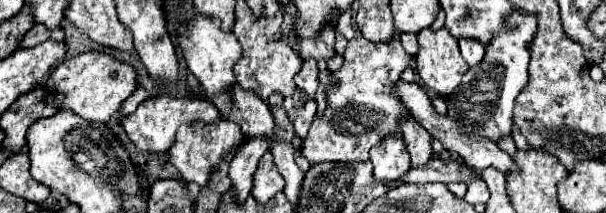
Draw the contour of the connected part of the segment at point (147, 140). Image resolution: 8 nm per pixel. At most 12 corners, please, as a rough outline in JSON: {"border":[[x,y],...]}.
{"border":[[158,95],[120,119],[142,151],[166,153],[184,123],[212,123],[212,101]]}

